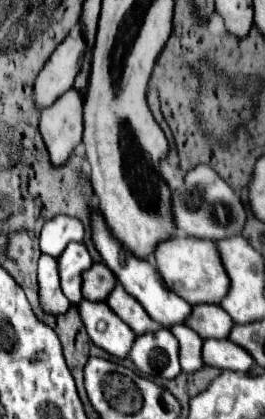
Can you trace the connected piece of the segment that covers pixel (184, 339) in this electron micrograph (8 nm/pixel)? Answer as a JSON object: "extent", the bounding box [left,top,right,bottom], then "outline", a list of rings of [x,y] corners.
{"extent":[171,325,203,373],"outline":[[[173,325],[171,333],[175,333],[175,339],[179,341],[179,363],[185,373],[199,371],[203,367],[201,361],[201,345],[203,339],[195,335],[187,325]]]}

